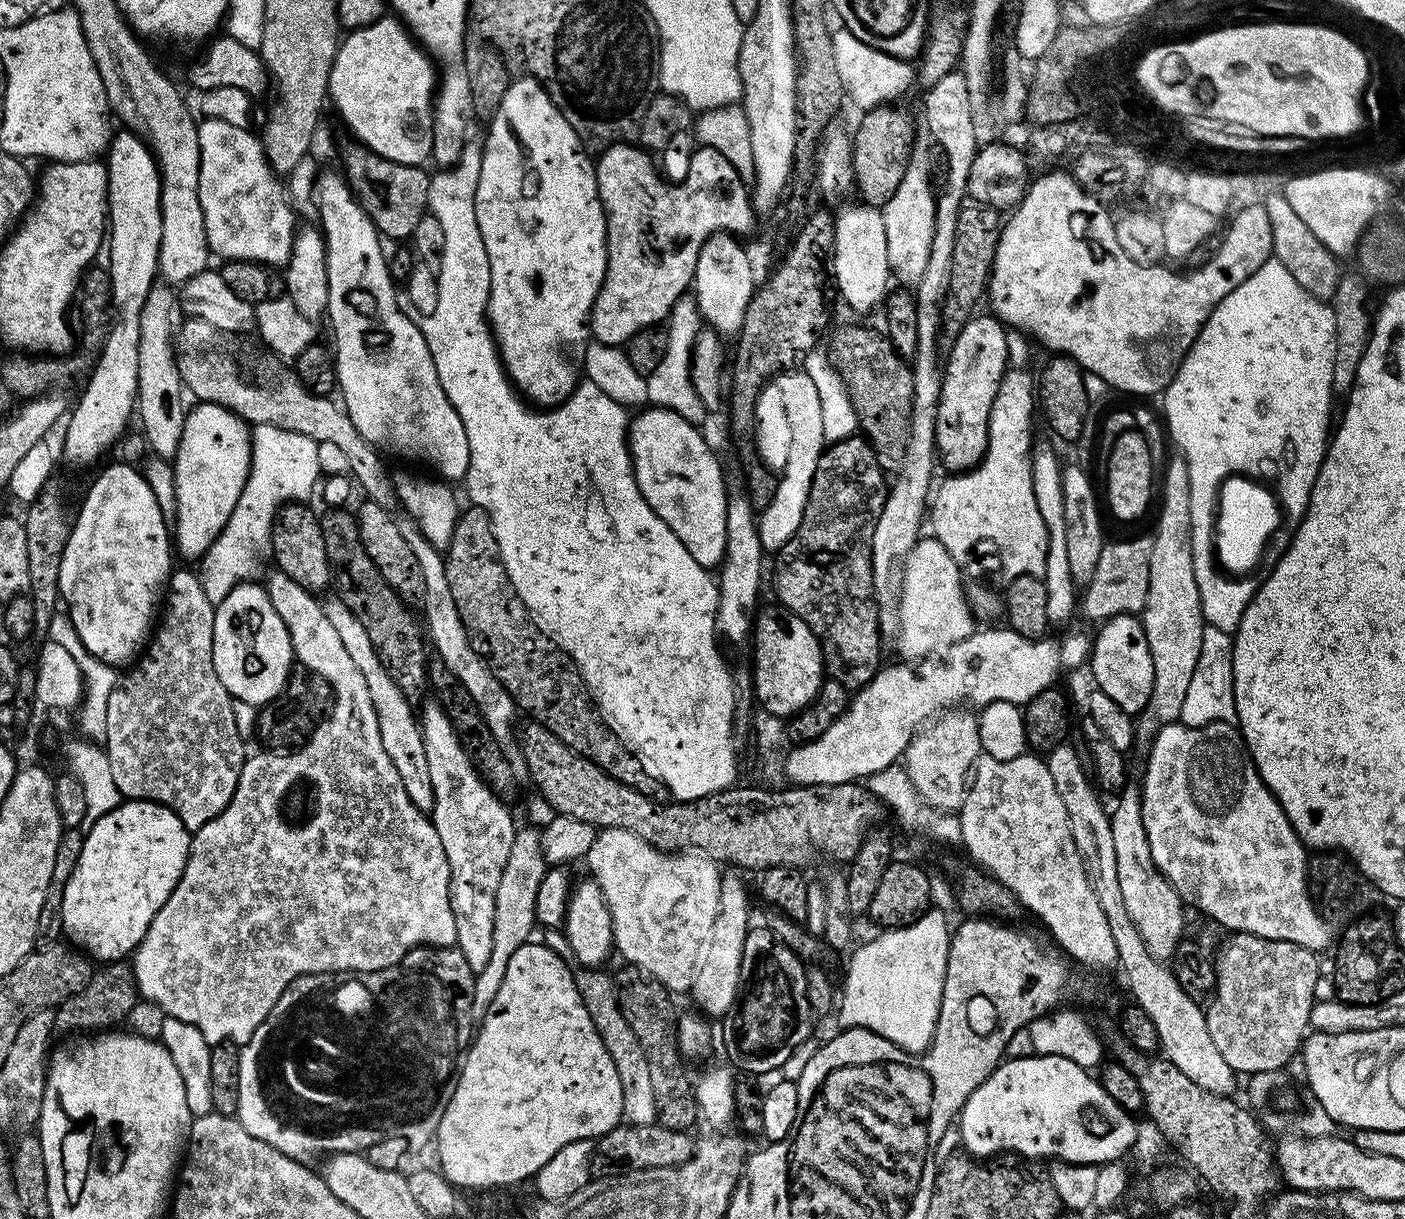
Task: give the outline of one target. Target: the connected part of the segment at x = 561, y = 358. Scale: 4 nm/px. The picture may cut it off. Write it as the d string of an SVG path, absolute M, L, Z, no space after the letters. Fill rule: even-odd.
M524 74L511 81L487 128L474 210L490 258L488 322L504 371L517 393L547 410L564 401L582 379L592 307L606 274L608 223L598 194L593 157L586 151L580 133L566 122L535 76Z

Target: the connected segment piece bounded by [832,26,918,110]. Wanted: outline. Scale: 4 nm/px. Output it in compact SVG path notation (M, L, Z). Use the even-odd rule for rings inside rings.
M840 26L832 32L834 46L834 66L842 78L847 99L852 100L860 110L891 105L917 79L918 72L909 61L899 60L897 56L886 54L850 34L847 28Z

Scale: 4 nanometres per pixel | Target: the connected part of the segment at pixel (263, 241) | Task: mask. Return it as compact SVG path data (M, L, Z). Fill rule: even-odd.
M207 118L197 123L196 129L200 147L198 198L202 202L209 253L221 256L224 262L253 260L286 265L298 231L296 212L281 177L268 161L261 137L248 128Z

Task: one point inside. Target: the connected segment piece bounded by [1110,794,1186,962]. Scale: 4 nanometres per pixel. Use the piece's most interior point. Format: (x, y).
(1158, 911)

